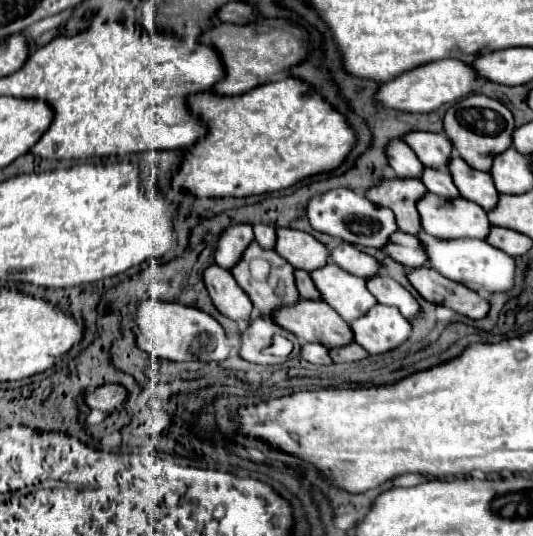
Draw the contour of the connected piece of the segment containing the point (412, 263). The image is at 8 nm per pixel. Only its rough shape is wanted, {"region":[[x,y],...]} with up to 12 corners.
{"region":[[395,231],[383,251],[405,267],[419,267],[427,255],[417,237]]}

